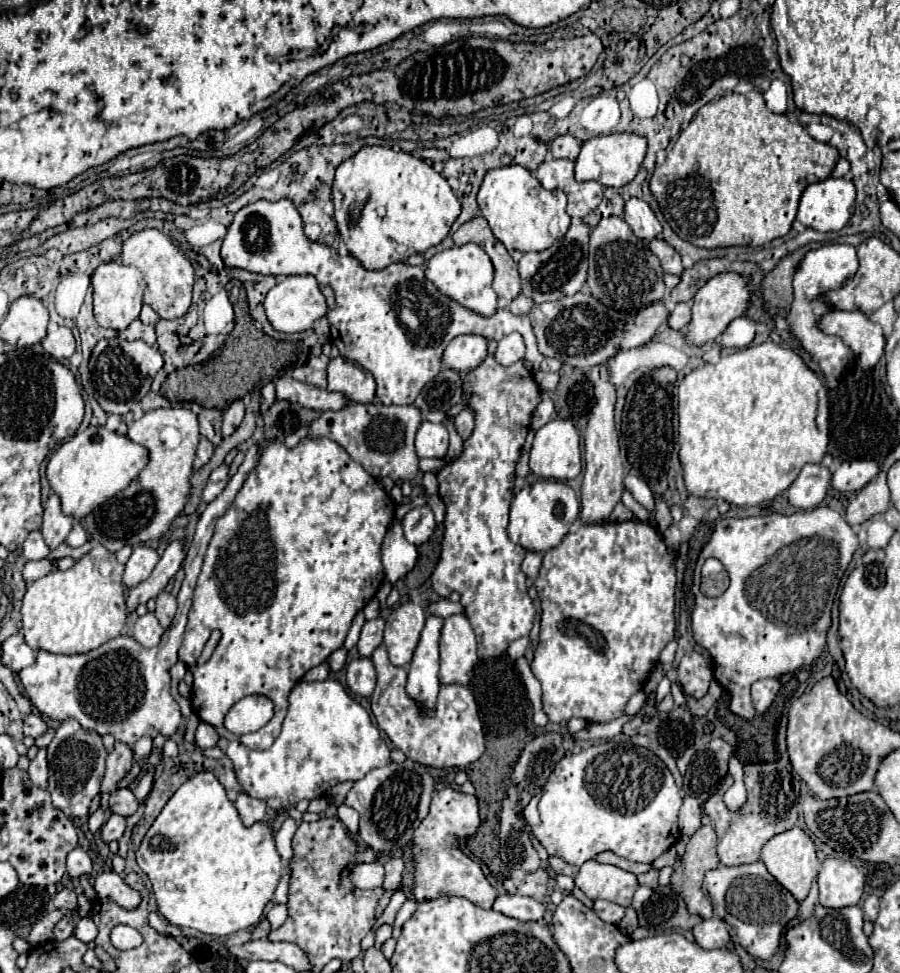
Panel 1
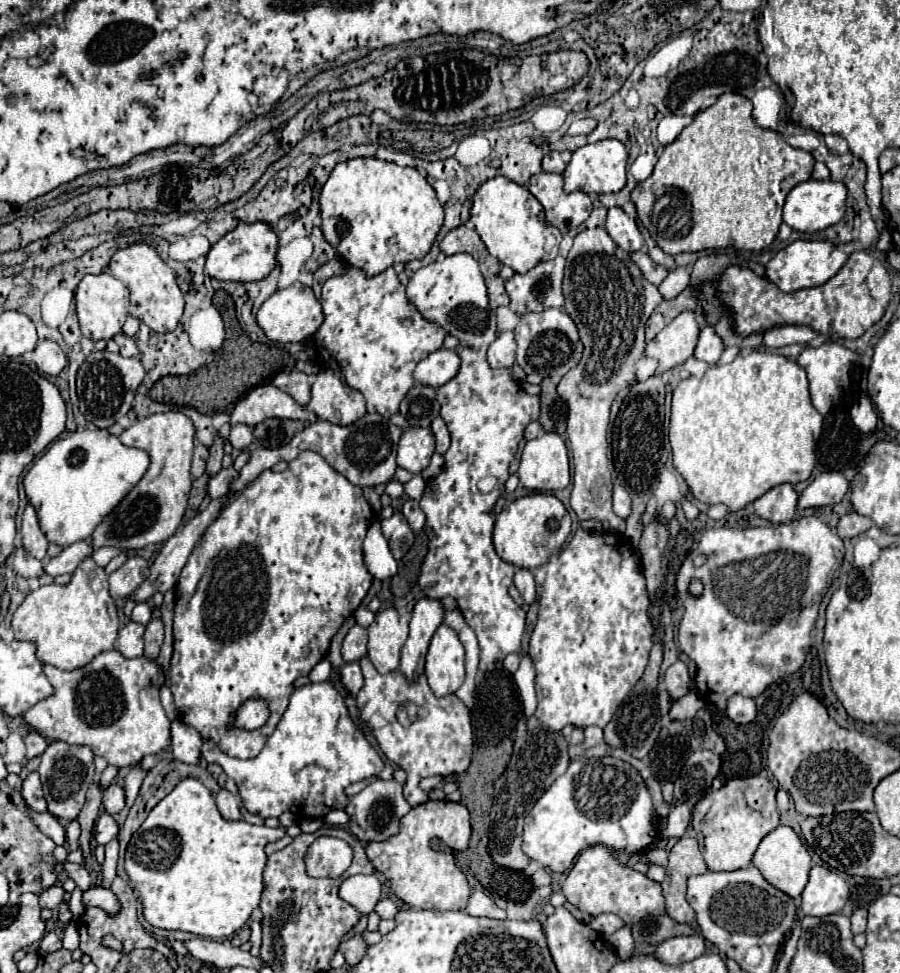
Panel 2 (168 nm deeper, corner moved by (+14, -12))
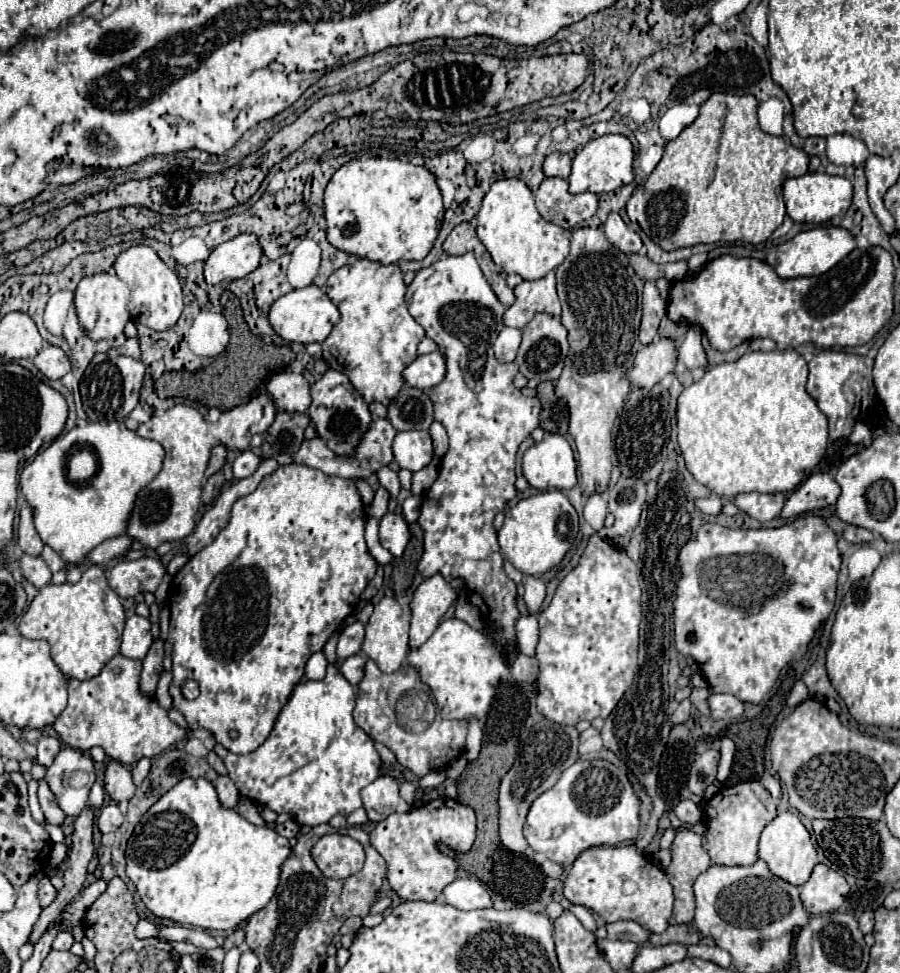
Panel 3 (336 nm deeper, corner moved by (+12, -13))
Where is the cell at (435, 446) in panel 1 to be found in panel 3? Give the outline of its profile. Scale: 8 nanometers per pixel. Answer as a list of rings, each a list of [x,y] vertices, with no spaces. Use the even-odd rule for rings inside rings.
[[[427,430],[397,432],[393,440],[395,462],[411,472],[425,468],[433,458],[433,444]]]

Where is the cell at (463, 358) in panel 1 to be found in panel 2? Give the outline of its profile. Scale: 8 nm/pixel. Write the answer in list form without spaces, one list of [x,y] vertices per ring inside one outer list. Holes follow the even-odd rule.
[[[437,349],[415,367],[413,379],[429,387],[441,387],[449,379],[453,379],[453,373],[457,373],[457,365],[461,365],[461,359],[455,351]]]

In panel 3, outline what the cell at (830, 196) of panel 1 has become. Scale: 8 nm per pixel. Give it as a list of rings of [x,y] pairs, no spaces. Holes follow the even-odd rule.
[[[809,172],[799,178],[789,178],[783,184],[783,198],[787,206],[787,216],[799,224],[823,224],[835,216],[845,216],[851,206],[853,186],[847,178],[831,176],[827,172]]]

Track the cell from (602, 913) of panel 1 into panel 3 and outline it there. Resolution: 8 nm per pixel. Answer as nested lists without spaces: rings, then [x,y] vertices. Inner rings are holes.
[[[619,920],[619,922],[607,924],[609,940],[633,940],[633,942],[641,944],[641,942],[647,942],[647,936],[649,936],[649,932],[631,920]]]

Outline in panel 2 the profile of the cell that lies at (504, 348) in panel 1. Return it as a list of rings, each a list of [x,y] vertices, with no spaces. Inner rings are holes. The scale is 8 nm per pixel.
[[[503,331],[489,347],[487,351],[487,361],[489,365],[493,365],[493,369],[501,369],[501,367],[511,367],[515,363],[515,337],[513,331]]]

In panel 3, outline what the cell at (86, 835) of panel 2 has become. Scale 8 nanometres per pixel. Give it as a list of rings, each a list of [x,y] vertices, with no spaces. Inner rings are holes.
[[[87,806],[75,822],[75,832],[73,832],[73,844],[71,844],[71,852],[69,852],[69,860],[67,860],[67,868],[63,874],[65,886],[63,890],[59,890],[57,898],[41,912],[29,942],[35,944],[43,932],[47,930],[47,926],[57,920],[57,916],[63,912],[63,908],[83,890],[85,880],[87,880],[87,870],[89,870],[89,862],[93,860],[95,854],[95,846],[93,846],[93,822],[95,822],[95,810],[91,806]]]

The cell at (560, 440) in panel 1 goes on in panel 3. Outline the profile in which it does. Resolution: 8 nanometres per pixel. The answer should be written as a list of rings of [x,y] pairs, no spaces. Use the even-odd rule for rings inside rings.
[[[547,434],[523,454],[523,476],[537,490],[567,490],[577,484],[575,458],[561,434]]]

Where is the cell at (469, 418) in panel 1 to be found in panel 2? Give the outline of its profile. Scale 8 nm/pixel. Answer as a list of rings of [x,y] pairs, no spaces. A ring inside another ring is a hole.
[[[435,417],[435,419],[431,421],[431,429],[433,429],[435,441],[437,441],[437,453],[445,455],[445,451],[449,449],[449,441],[451,441],[445,421],[441,421],[441,417]]]

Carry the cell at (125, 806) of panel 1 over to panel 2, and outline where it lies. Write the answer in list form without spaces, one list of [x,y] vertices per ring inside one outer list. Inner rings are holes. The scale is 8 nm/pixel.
[[[111,783],[105,791],[103,791],[103,807],[107,813],[115,815],[125,807],[125,789],[119,783]]]

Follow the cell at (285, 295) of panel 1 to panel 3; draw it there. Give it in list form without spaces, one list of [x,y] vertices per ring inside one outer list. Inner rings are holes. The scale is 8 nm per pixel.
[[[311,284],[301,290],[293,290],[279,300],[275,300],[269,308],[269,322],[273,330],[289,342],[299,342],[299,344],[309,344],[309,342],[323,342],[333,326],[339,322],[339,310],[337,306],[327,298],[325,290]]]

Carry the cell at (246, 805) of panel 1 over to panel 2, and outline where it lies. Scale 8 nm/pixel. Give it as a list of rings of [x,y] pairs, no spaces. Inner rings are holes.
[[[221,789],[219,793],[215,793],[215,803],[217,803],[217,807],[219,807],[219,813],[221,813],[225,819],[231,819],[231,821],[241,819],[241,813],[239,813],[241,799],[239,799],[239,795],[233,795],[233,793],[229,793],[227,789]]]

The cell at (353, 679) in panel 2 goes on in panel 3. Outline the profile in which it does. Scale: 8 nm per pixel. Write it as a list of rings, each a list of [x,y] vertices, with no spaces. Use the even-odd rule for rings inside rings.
[[[351,656],[351,658],[343,660],[343,664],[341,664],[341,674],[343,674],[353,686],[357,686],[357,684],[361,682],[361,678],[363,678],[363,666],[365,666],[365,658],[361,658],[361,656]]]

